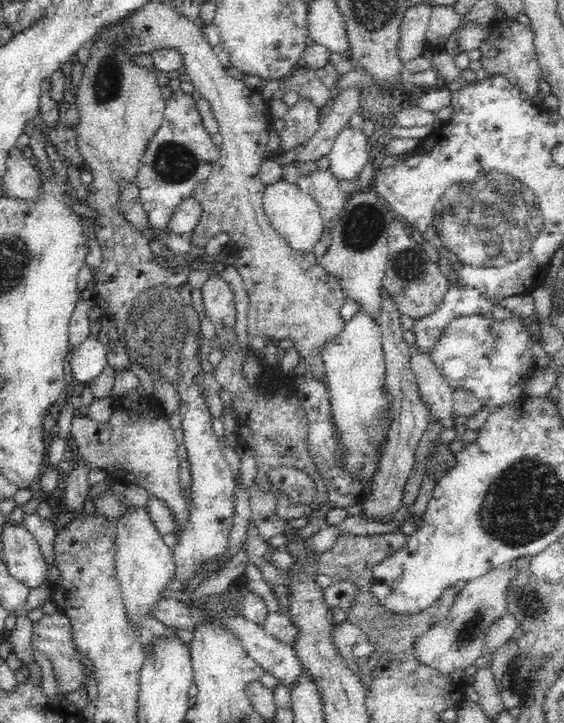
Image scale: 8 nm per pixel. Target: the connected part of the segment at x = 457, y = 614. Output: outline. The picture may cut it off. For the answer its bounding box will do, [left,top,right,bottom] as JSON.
[414,563,515,672]

